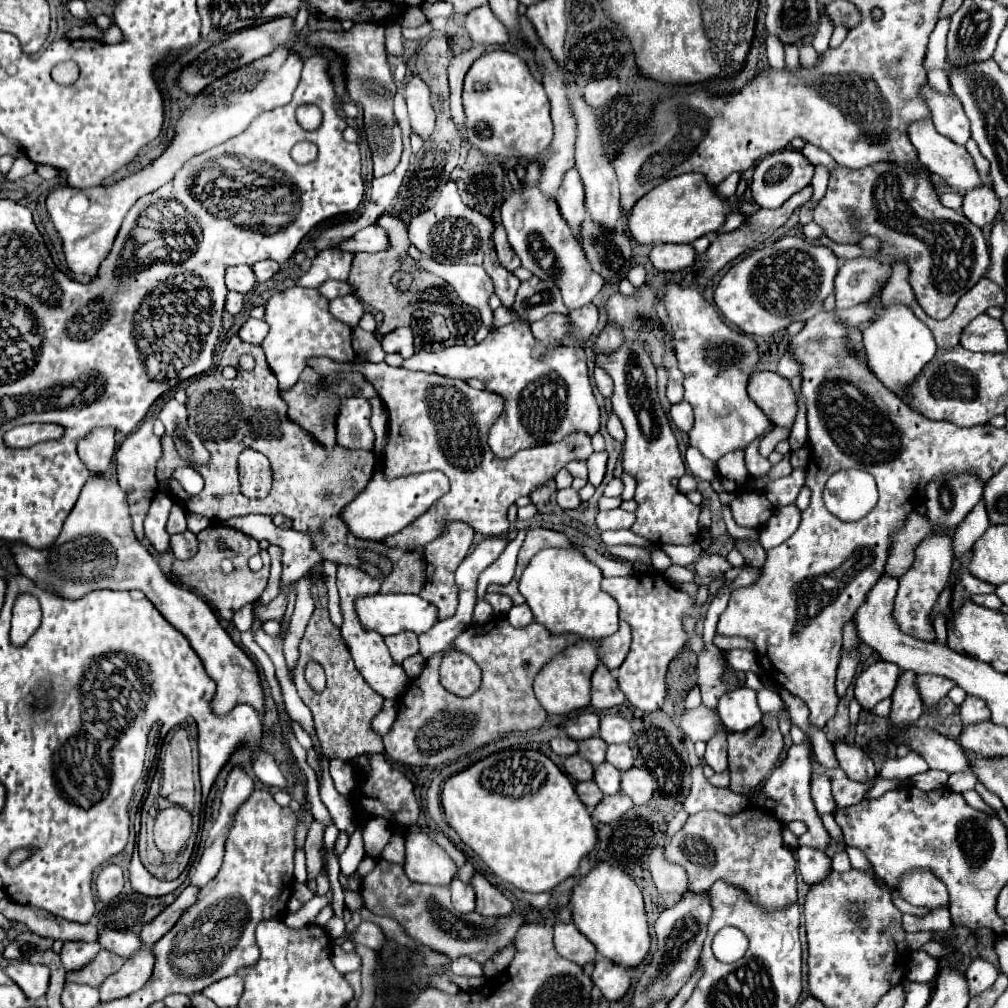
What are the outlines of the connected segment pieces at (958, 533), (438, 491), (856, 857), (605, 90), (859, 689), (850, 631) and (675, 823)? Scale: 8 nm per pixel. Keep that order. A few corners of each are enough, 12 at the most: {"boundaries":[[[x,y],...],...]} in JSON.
{"boundaries":[[[980,501],[954,531],[954,555],[990,527]],[[438,471],[386,479],[342,513],[362,539],[384,539],[450,489]],[[846,846],[853,868],[873,871],[864,853],[854,847]],[[618,77],[588,83],[584,97],[598,107],[620,91]],[[876,661],[854,681],[862,709],[892,695],[900,667]],[[853,621],[843,629],[843,649],[848,651],[858,647],[860,640]],[[676,813],[666,832],[672,838],[686,822],[686,813]]]}

